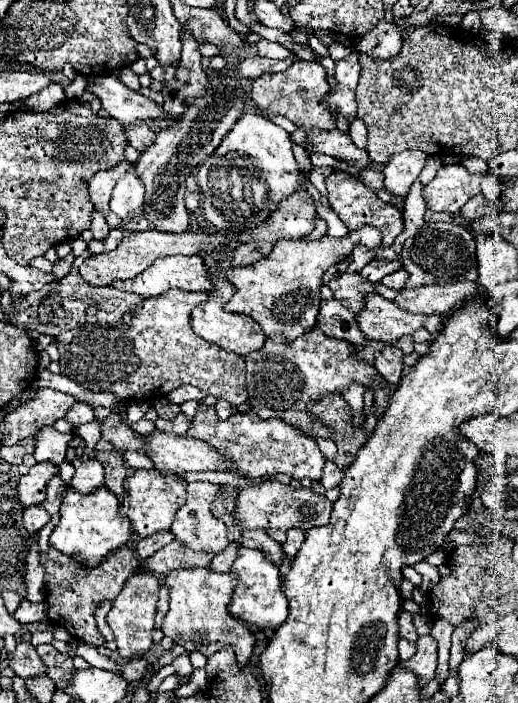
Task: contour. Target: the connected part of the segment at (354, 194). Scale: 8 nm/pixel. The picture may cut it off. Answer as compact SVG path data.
M335 170L326 177L326 189L328 189L330 207L336 211L336 215L344 221L344 225L350 231L358 229L360 225L374 225L384 233L382 245L390 245L396 239L396 235L402 231L402 213L400 213L400 209L396 209L394 205L388 205L382 199L378 199L368 189L368 185L364 185L358 178L347 172Z

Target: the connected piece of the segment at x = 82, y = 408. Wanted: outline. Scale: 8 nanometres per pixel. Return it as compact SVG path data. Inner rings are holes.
M76 401L76 403L68 409L68 413L66 413L64 419L66 419L70 425L82 425L82 423L92 423L96 417L94 417L92 407Z

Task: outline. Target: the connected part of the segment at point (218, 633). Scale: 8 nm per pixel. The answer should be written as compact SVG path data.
M208 567L186 569L170 573L164 583L170 587L170 611L162 623L164 635L186 651L200 651L210 657L224 647L232 647L236 651L238 665L246 665L250 661L256 639L254 633L226 609L224 599L232 597L236 583L228 573L212 573Z

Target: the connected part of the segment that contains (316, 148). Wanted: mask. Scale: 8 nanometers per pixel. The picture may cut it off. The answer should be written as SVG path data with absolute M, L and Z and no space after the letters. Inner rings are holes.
M308 129L306 131L306 151L308 153L324 153L334 155L342 161L348 161L350 165L356 165L364 169L370 163L370 157L366 151L358 149L348 133L342 133L338 129L334 131L320 131L320 129Z

